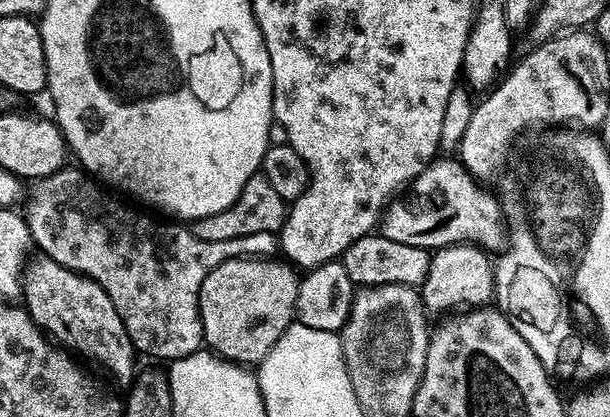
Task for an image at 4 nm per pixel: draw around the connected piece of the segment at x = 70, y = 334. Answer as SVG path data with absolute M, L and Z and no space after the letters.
M35 254L23 266L21 304L34 324L56 345L84 361L103 364L115 380L127 382L136 375L135 344L125 330L125 322L121 322L121 314L117 314L117 306L95 280L61 266L61 262L53 262L53 258Z

